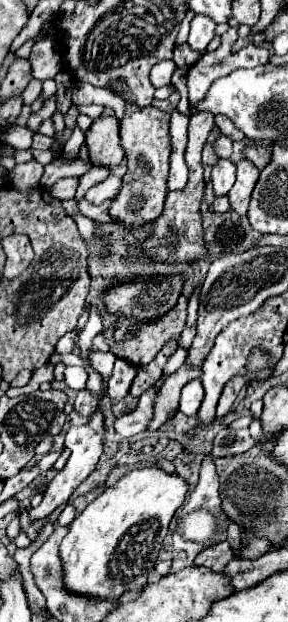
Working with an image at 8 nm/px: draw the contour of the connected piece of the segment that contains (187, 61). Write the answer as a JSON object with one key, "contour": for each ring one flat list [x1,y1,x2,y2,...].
{"contour":[[183,43,183,45,177,45,177,47,175,47,173,61,177,63,177,67,191,67,201,55,203,55,203,53,191,51,191,47,187,47,187,43]]}

